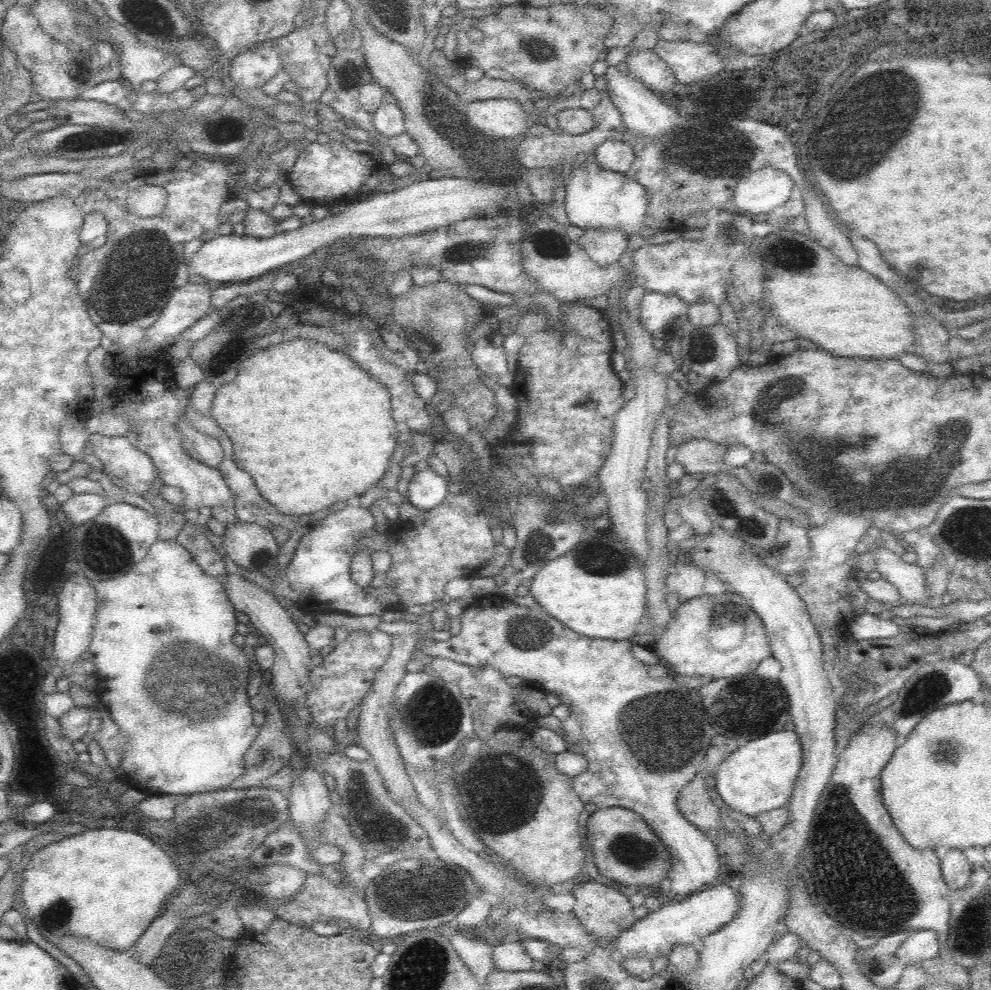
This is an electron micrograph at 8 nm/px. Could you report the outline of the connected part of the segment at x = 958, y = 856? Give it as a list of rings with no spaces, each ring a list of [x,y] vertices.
[[[956,847],[947,849],[940,857],[941,875],[952,892],[964,890],[970,883],[972,868],[962,849]]]

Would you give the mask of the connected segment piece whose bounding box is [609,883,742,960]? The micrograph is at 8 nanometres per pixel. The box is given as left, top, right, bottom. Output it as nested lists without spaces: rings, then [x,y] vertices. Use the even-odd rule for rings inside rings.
[[[722,883],[714,884],[702,892],[689,894],[682,901],[675,903],[664,900],[663,905],[637,920],[630,928],[622,931],[618,938],[609,942],[616,952],[617,958],[630,955],[640,955],[653,960],[657,956],[667,956],[669,950],[677,944],[697,944],[702,937],[728,924],[738,916],[742,908],[742,893],[740,889]]]

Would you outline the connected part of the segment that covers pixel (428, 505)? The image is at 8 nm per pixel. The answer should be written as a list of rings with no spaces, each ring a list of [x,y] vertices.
[[[432,468],[415,472],[408,484],[408,502],[420,510],[430,511],[444,502],[447,486],[447,477]]]

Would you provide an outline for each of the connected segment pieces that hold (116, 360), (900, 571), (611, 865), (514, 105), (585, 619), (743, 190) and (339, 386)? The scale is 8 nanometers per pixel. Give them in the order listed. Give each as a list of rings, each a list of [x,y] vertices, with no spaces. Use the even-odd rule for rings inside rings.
[[[186,283],[184,286],[177,288],[165,307],[161,310],[159,317],[148,327],[144,340],[137,346],[137,354],[133,359],[122,357],[122,353],[113,355],[112,374],[118,378],[115,390],[113,392],[114,407],[113,410],[127,420],[131,425],[125,437],[132,443],[132,446],[138,450],[150,455],[156,470],[158,471],[160,484],[168,486],[177,486],[184,494],[184,507],[193,509],[194,507],[211,506],[232,503],[233,498],[230,489],[227,487],[222,473],[218,468],[212,468],[207,464],[194,460],[184,450],[184,437],[182,437],[182,422],[186,422],[186,407],[190,403],[190,390],[181,389],[175,381],[172,365],[168,360],[167,349],[170,345],[178,342],[182,332],[188,330],[200,317],[206,315],[212,310],[211,290],[204,283],[192,284]]]
[[[872,548],[870,554],[875,561],[875,569],[880,579],[892,584],[900,594],[904,605],[926,605],[930,600],[926,593],[923,569],[917,564],[903,562],[888,548]]]
[[[617,806],[597,808],[587,822],[587,844],[593,851],[591,860],[602,876],[628,885],[631,890],[667,881],[670,853],[638,814]]]
[[[490,98],[467,103],[467,121],[472,128],[494,138],[522,138],[528,132],[528,113],[522,110],[522,104],[518,99]]]
[[[599,530],[596,538],[582,540],[578,546],[568,550],[568,554],[546,562],[531,578],[531,583],[529,593],[539,609],[562,622],[576,634],[588,638],[629,639],[634,636],[640,617],[647,611],[644,565],[624,547],[622,541],[612,538],[607,530]]]
[[[764,166],[749,172],[735,188],[731,208],[740,213],[764,214],[784,204],[795,187],[784,170]]]
[[[295,337],[290,342],[280,342],[274,346],[264,349],[256,349],[249,356],[241,359],[237,375],[232,382],[225,382],[218,387],[212,406],[211,415],[216,419],[220,428],[230,436],[234,444],[234,462],[238,468],[245,470],[256,482],[260,494],[271,505],[274,505],[282,514],[316,514],[328,509],[335,502],[350,500],[358,497],[368,488],[376,485],[383,478],[389,468],[390,457],[398,442],[399,431],[396,428],[396,421],[392,416],[391,396],[386,385],[380,383],[366,367],[354,361],[348,351],[336,352],[328,345],[309,338]]]

